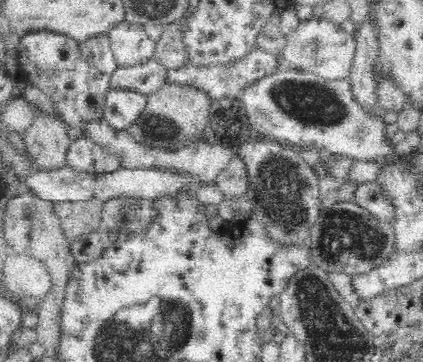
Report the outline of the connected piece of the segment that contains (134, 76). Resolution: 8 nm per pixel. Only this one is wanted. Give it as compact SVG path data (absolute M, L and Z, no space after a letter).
M155 59L129 67L118 67L112 73L110 83L115 87L128 87L133 91L145 94L159 91L167 77L167 71Z

